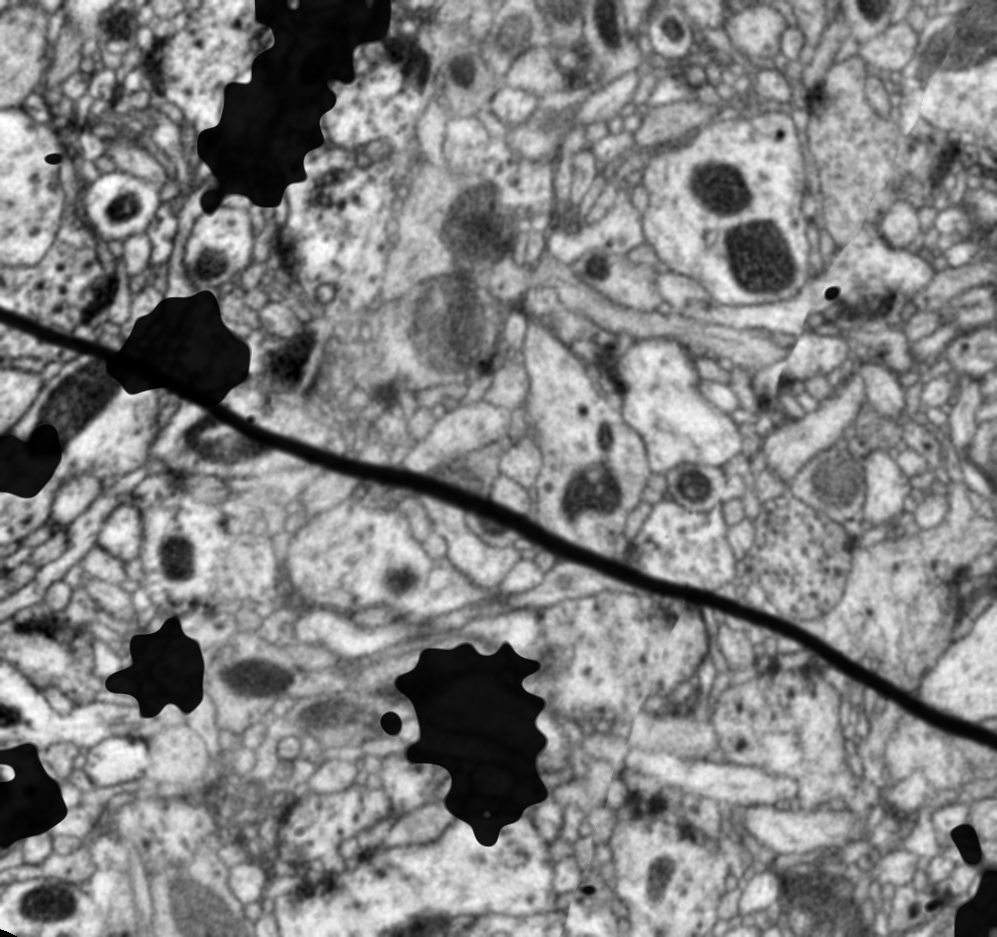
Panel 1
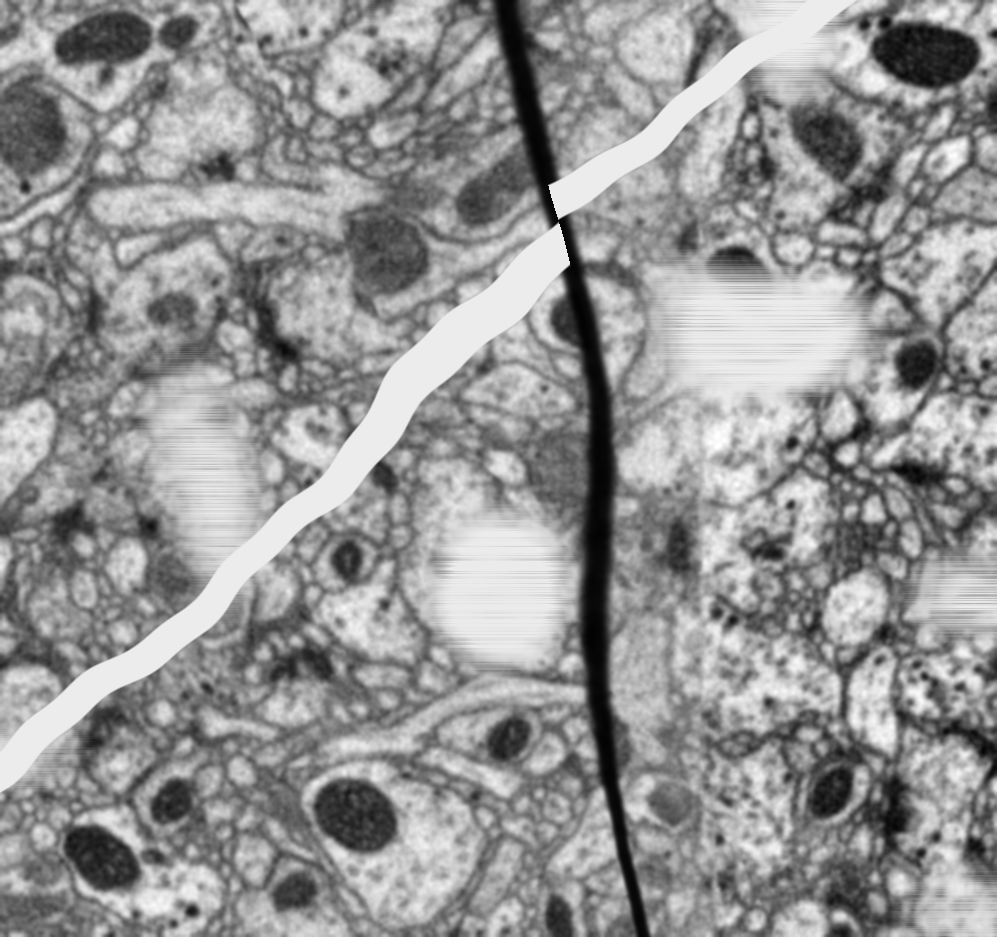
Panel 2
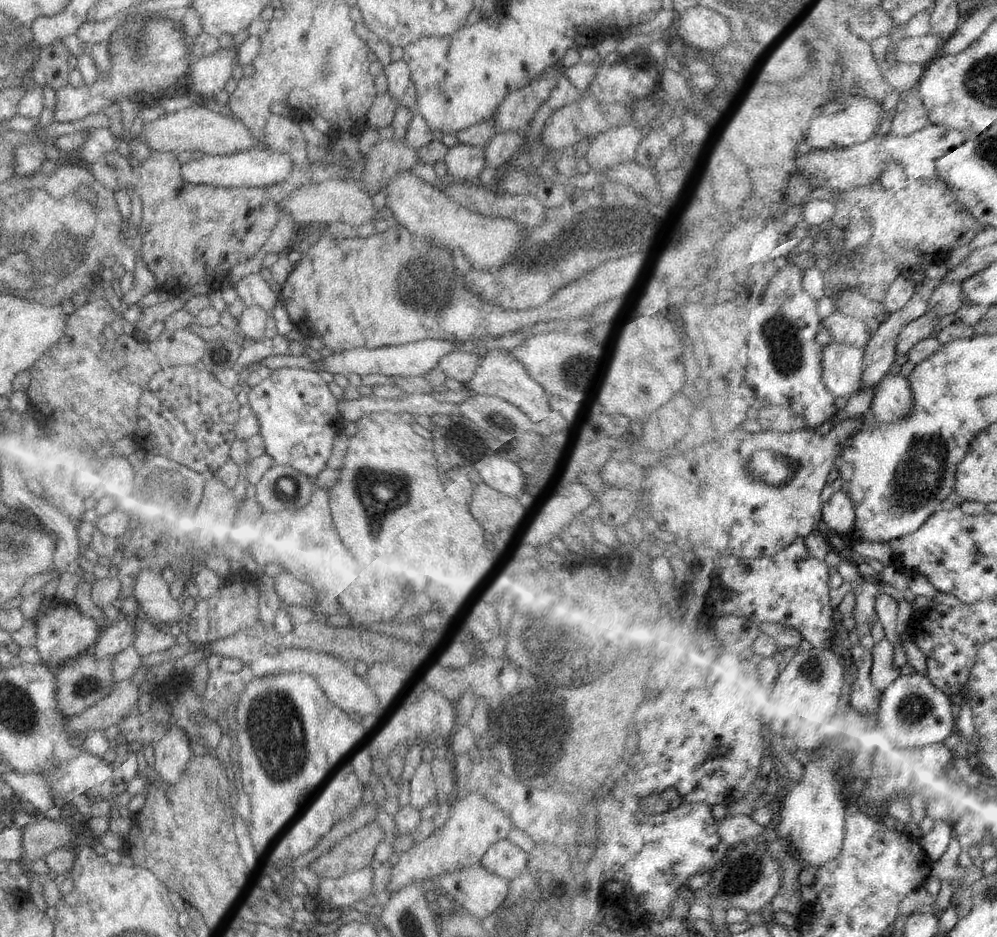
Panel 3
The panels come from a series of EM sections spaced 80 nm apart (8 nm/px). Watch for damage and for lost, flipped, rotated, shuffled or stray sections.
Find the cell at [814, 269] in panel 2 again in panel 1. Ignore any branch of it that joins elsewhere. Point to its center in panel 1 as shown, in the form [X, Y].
[119, 534]

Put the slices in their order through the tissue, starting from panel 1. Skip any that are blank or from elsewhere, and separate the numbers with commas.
1, 3, 2

